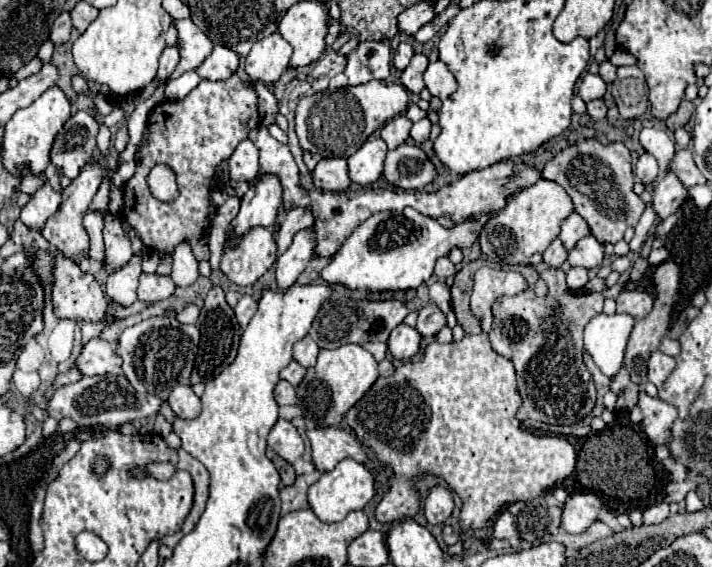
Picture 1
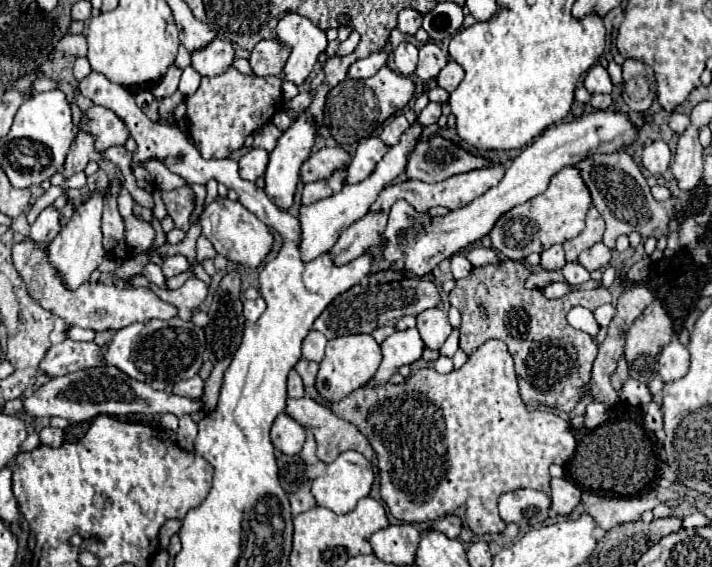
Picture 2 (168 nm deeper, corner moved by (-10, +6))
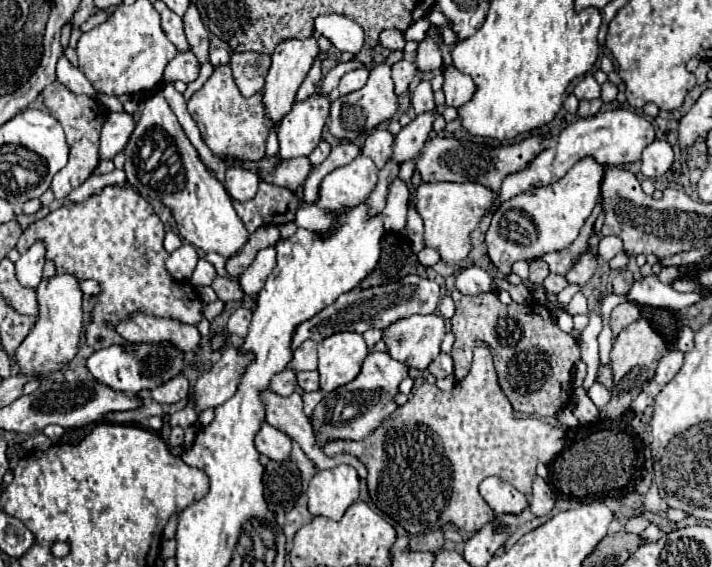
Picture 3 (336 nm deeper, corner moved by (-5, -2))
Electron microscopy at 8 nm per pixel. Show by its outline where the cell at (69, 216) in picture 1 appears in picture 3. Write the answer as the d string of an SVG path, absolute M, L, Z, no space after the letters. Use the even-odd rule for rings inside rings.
M54 274L52 278L44 278L36 288L40 316L38 324L30 330L26 340L18 346L14 360L26 374L46 374L56 372L60 364L70 362L80 348L80 334L83 331L83 293L80 290L80 280L74 274Z

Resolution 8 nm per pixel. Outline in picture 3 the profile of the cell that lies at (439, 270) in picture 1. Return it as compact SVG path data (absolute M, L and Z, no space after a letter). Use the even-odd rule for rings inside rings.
M468 266L458 272L456 288L462 294L472 294L472 296L488 292L488 290L492 290L492 276L490 276L490 272L482 270L478 266Z

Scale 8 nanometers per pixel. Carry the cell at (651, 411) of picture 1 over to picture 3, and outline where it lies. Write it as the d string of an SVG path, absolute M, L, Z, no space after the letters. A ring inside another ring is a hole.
M594 380L594 384L590 386L588 394L590 394L592 402L596 404L596 408L604 408L612 398L612 392L606 386L602 386L602 382L598 382L598 380Z

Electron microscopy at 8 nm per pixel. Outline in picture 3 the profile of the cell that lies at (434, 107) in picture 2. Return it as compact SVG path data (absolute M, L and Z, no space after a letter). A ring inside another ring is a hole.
M420 82L418 84L418 88L412 94L412 106L414 106L416 114L426 114L426 110L436 110L430 82Z

